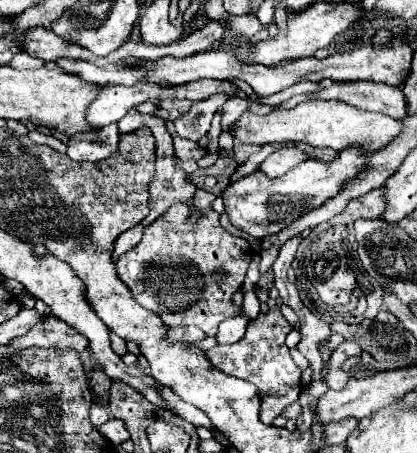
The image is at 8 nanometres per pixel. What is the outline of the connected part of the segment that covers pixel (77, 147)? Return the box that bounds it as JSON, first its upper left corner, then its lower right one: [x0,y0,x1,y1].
[67,123,119,161]

